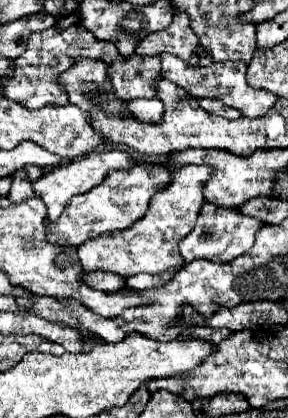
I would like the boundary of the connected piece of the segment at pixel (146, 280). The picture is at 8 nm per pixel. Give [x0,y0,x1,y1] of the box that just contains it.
[126,270,176,290]

